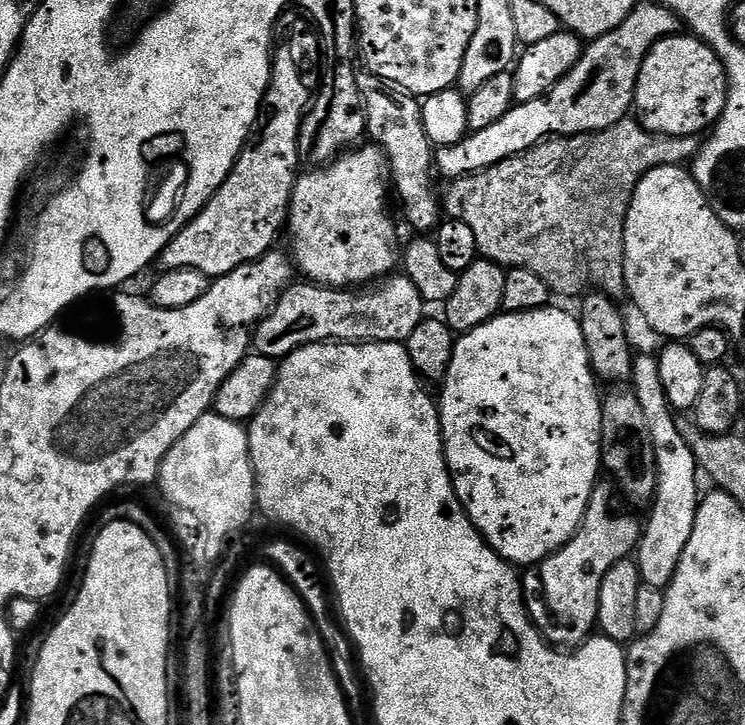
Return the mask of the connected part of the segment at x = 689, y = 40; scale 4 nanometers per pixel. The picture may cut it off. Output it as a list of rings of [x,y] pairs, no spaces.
[[[691,34],[665,36],[646,54],[638,74],[634,101],[635,119],[640,121],[646,131],[663,136],[700,136],[707,133],[723,116],[727,104],[728,76],[724,72],[724,63],[703,40],[697,40]]]

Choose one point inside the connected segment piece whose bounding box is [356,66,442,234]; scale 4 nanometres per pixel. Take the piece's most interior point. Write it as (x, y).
(392, 116)

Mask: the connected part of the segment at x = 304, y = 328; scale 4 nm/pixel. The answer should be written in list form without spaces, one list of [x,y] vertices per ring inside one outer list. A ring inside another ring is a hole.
[[[389,274],[382,282],[373,283],[363,290],[347,288],[326,288],[311,282],[293,283],[280,293],[275,304],[268,309],[263,320],[256,325],[254,348],[261,356],[268,356],[277,362],[307,344],[326,344],[329,342],[355,342],[357,344],[381,344],[406,342],[414,330],[426,319],[426,305],[418,294],[418,288],[410,278],[403,274]]]

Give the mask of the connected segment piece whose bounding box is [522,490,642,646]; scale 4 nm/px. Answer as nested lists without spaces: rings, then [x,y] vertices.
[[[603,490],[593,492],[580,529],[534,570],[523,573],[524,609],[541,636],[553,646],[579,646],[593,635],[602,578],[618,561],[629,559],[640,543],[641,521],[636,521],[620,505],[621,497],[616,496],[607,496]]]

